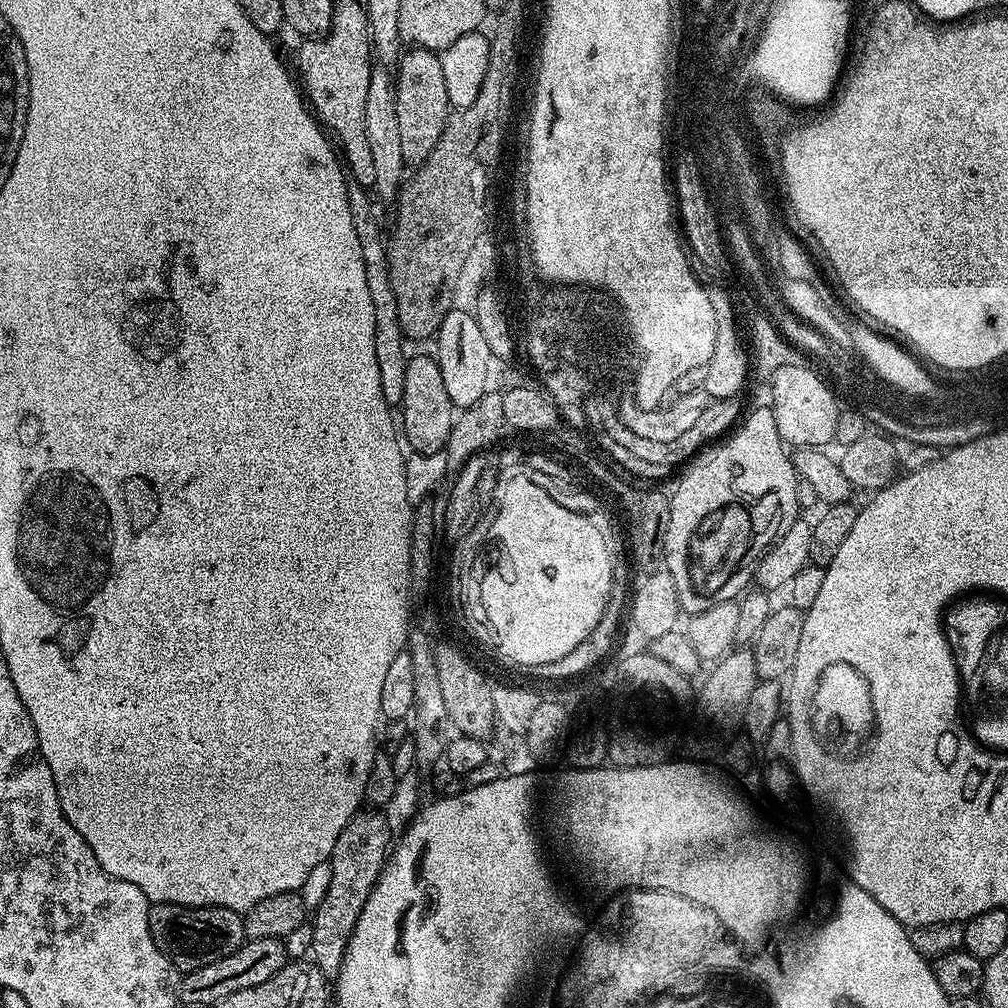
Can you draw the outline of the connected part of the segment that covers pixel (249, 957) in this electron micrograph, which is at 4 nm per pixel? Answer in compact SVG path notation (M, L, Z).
M248 938L245 939L242 947L234 950L234 954L226 954L226 958L218 958L218 962L210 962L198 970L183 973L178 980L179 1003L214 1006L222 998L238 990L246 990L250 986L258 986L266 982L266 978L274 978L274 974L278 974L278 970L282 970L286 963L284 944L283 939Z

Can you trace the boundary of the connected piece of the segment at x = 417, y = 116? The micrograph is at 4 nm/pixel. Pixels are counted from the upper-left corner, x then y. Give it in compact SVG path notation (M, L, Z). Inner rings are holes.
M409 47L399 57L400 73L395 73L394 89L398 110L398 138L402 141L402 156L419 161L429 149L438 144L440 125L445 125L450 105L446 94L446 78L442 75L442 62L429 48Z

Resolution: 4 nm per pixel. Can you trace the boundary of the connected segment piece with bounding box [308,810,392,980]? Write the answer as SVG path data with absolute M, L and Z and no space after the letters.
M367 810L352 816L334 842L327 861L331 868L330 887L326 889L326 898L322 898L320 905L311 913L312 941L308 944L312 951L311 963L326 978L334 980L337 976L348 940L357 924L358 914L380 876L391 842L387 824L376 813Z

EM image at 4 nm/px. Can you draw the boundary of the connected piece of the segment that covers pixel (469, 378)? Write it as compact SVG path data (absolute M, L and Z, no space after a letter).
M453 307L440 323L440 330L434 337L435 344L434 355L442 370L442 386L446 386L450 402L460 410L474 406L474 402L478 402L478 398L482 398L486 392L487 370L494 364L476 317L471 311Z

